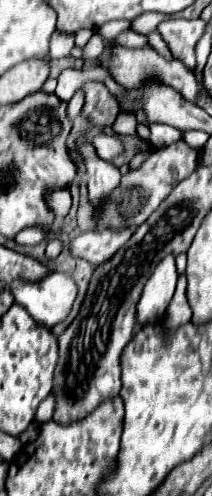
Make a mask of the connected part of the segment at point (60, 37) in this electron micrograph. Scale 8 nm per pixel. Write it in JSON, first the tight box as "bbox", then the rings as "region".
{"bbox":[51,32,75,58],"region":[[[55,32],[51,38],[51,58],[63,58],[71,56],[71,50],[75,48],[75,36],[65,32]]]}

